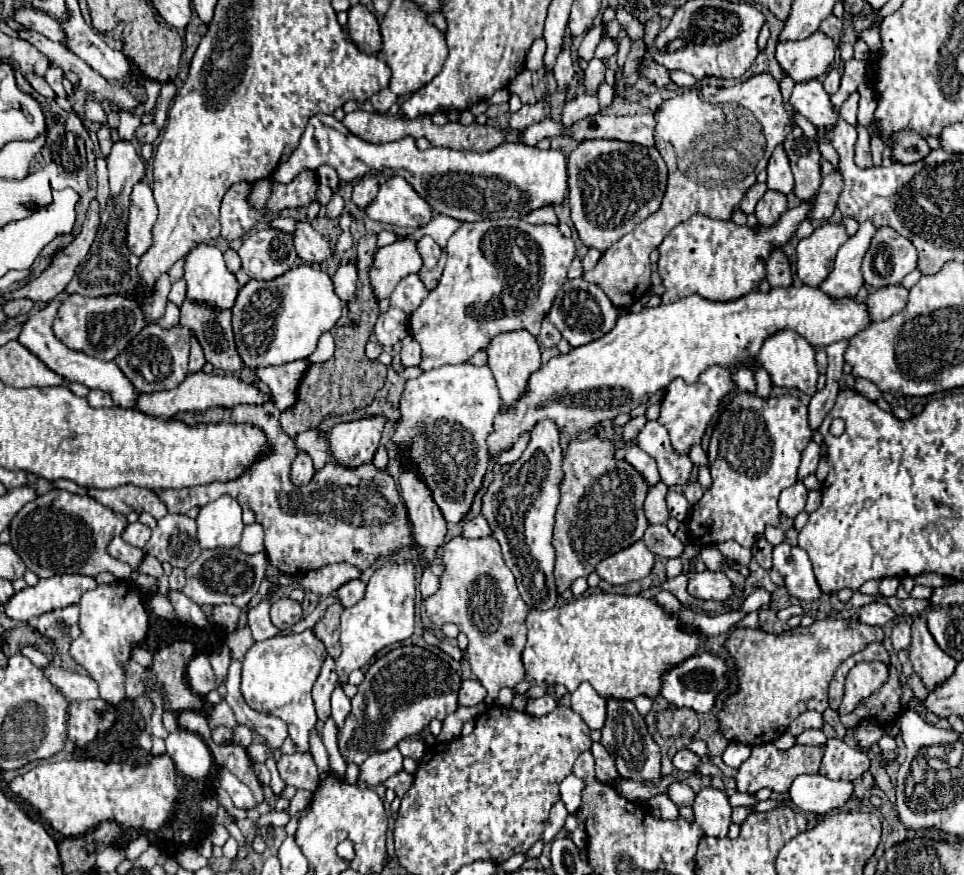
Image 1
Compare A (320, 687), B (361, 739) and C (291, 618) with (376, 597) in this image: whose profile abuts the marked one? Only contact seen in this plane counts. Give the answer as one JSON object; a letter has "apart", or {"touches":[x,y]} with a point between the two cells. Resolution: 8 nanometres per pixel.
{"A":{"touches":[334,689]},"B":{"touches":[347,716]},"C":"apart"}

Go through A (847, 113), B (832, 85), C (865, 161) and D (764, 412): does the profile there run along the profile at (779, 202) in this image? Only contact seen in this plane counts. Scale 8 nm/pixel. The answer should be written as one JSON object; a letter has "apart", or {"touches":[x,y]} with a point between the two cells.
{"A":"apart","B":"apart","C":"apart","D":"apart"}

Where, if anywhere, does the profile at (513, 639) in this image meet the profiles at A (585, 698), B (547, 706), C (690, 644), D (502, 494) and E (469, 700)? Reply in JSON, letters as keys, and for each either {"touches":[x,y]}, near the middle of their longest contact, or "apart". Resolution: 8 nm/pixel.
{"A":"apart","B":"apart","C":{"touches":[525,644]},"D":{"touches":[511,571]},"E":{"touches":[483,687]}}

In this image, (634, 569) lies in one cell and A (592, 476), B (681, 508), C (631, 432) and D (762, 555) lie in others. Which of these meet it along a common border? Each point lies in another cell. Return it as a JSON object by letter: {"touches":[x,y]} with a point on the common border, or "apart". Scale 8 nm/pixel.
{"A":{"touches":[614,553]},"B":"apart","C":"apart","D":"apart"}

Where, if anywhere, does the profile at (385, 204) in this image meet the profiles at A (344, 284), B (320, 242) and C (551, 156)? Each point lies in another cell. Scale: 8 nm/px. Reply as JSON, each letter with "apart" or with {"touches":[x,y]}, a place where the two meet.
{"A":"apart","B":"apart","C":{"touches":[413,189]}}

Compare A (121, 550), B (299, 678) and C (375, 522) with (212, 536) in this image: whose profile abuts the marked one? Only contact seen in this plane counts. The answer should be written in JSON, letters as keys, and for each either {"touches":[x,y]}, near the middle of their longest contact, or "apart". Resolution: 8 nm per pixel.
{"A":"apart","B":"apart","C":{"touches":[221,496]}}

